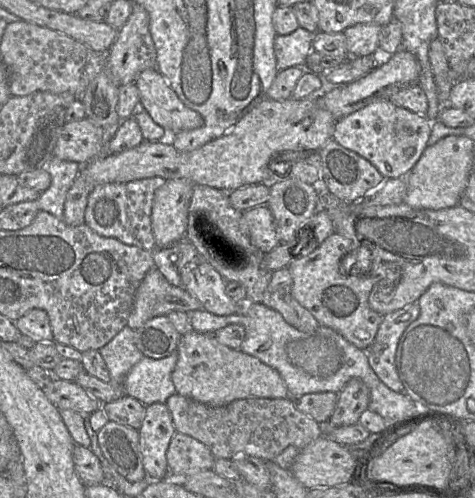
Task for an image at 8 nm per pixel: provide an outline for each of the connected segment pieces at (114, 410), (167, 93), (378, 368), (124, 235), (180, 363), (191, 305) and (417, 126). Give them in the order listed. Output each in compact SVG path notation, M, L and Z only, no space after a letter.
M123 395L113 402L104 403L102 409L109 421L139 430L146 406L129 395Z
M157 68L143 70L134 83L139 90L139 108L147 111L167 134L203 126L203 117L181 101Z
M416 303L383 316L373 343L365 349L369 365L379 379L391 390L404 393L404 386L396 369L396 351L406 328L418 318Z
M151 177L126 183L105 183L93 187L88 196L85 224L103 237L111 237L124 244L147 251L156 248L152 230L152 207L155 191L166 182L162 177Z
M188 330L181 335L176 352L178 360L171 377L176 393L181 396L214 407L225 406L237 399L244 398L276 399L287 397L288 389L276 369L264 364L258 358L242 352L240 349L232 349L219 343L213 333Z
M155 267L142 279L134 298L127 326L136 330L150 319L172 311L202 309L200 302L182 286L170 284Z
M390 99L374 101L336 121L333 139L373 164L386 179L406 177L428 146L432 122L425 116L394 105Z

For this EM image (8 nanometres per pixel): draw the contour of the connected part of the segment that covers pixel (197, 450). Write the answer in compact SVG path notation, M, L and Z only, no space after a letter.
M180 432L171 439L166 457L170 476L183 475L189 470L212 470L215 462L206 445Z

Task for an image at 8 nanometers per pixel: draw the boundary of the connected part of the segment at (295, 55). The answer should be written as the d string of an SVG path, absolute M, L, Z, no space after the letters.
M298 27L288 35L277 35L274 39L274 53L278 72L293 66L303 66L312 51L315 33Z

